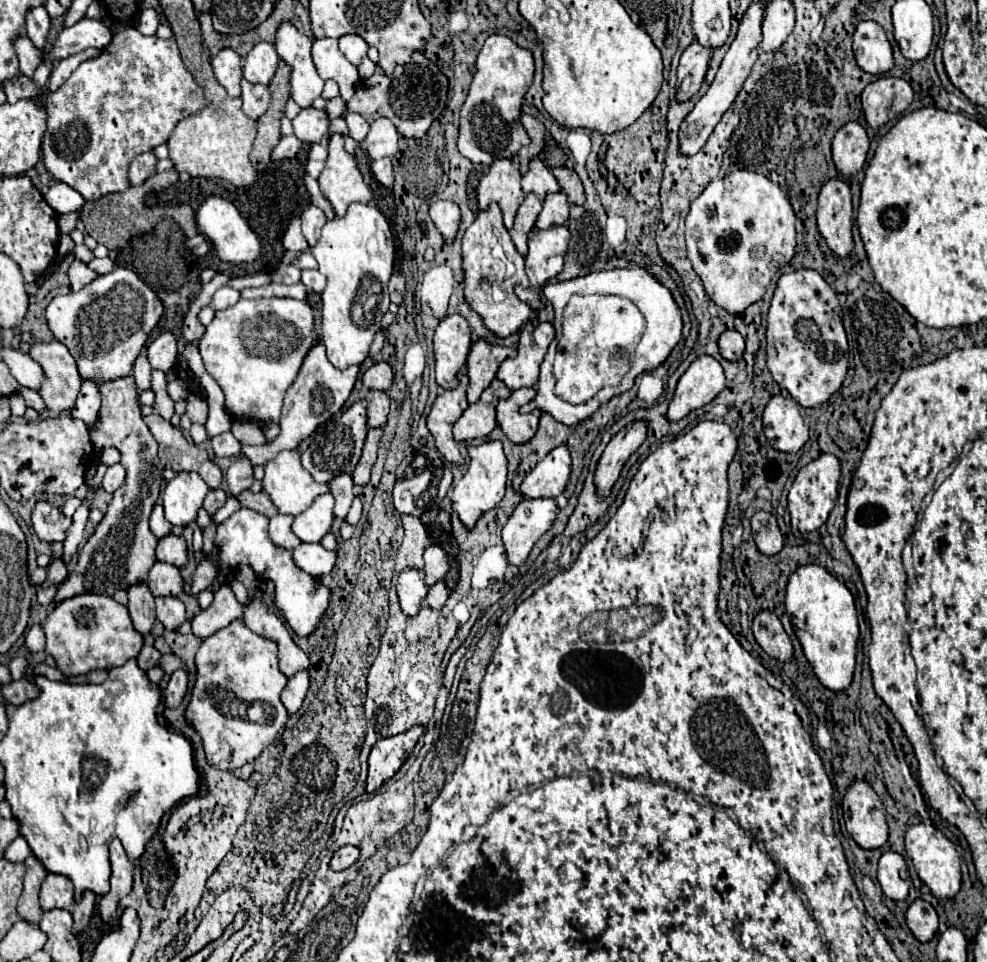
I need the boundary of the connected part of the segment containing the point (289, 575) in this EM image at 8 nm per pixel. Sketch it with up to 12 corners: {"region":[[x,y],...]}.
{"region":[[239,509],[217,527],[221,569],[249,565],[299,637],[315,633],[333,593],[273,545],[265,515]]}

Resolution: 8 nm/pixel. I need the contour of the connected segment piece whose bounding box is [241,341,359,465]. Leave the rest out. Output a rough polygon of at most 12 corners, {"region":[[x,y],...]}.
{"region":[[317,341],[287,391],[281,433],[245,445],[253,465],[271,461],[341,411],[359,367],[335,369]]}

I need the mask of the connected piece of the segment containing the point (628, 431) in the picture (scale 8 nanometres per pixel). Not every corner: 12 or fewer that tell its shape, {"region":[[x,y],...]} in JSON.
{"region":[[629,423],[609,441],[599,459],[597,493],[611,487],[631,453],[647,435],[645,423]]}

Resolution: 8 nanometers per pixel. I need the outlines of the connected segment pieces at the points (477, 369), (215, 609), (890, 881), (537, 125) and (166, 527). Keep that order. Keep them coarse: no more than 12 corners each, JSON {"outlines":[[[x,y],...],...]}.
{"outlines":[[[485,339],[467,357],[467,399],[475,403],[497,367],[517,351]],[[221,585],[213,603],[193,617],[201,639],[243,617],[243,605],[229,585]],[[895,851],[879,859],[877,879],[883,893],[901,901],[909,893],[905,859]],[[531,115],[521,123],[531,137],[521,163],[537,157],[545,147],[545,125]],[[163,505],[153,507],[149,527],[159,539],[171,533],[173,525],[163,515]]]}

